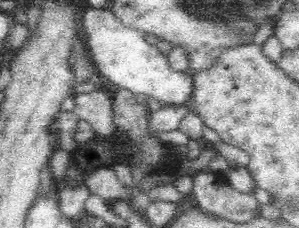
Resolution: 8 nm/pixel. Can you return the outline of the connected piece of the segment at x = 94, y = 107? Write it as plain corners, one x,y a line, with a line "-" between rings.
95,88
92,92
74,94
76,106
73,112
81,120
89,122
97,135
106,137
117,130
113,123
112,92
109,88

